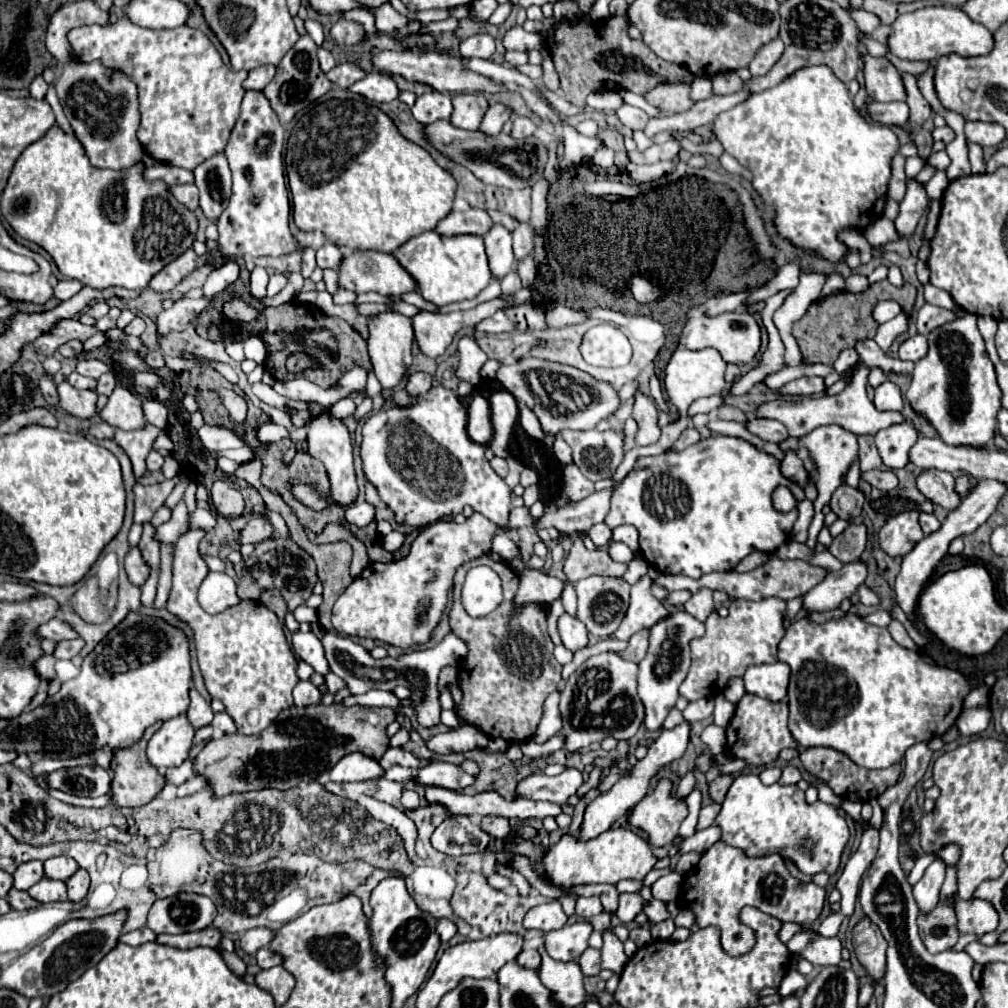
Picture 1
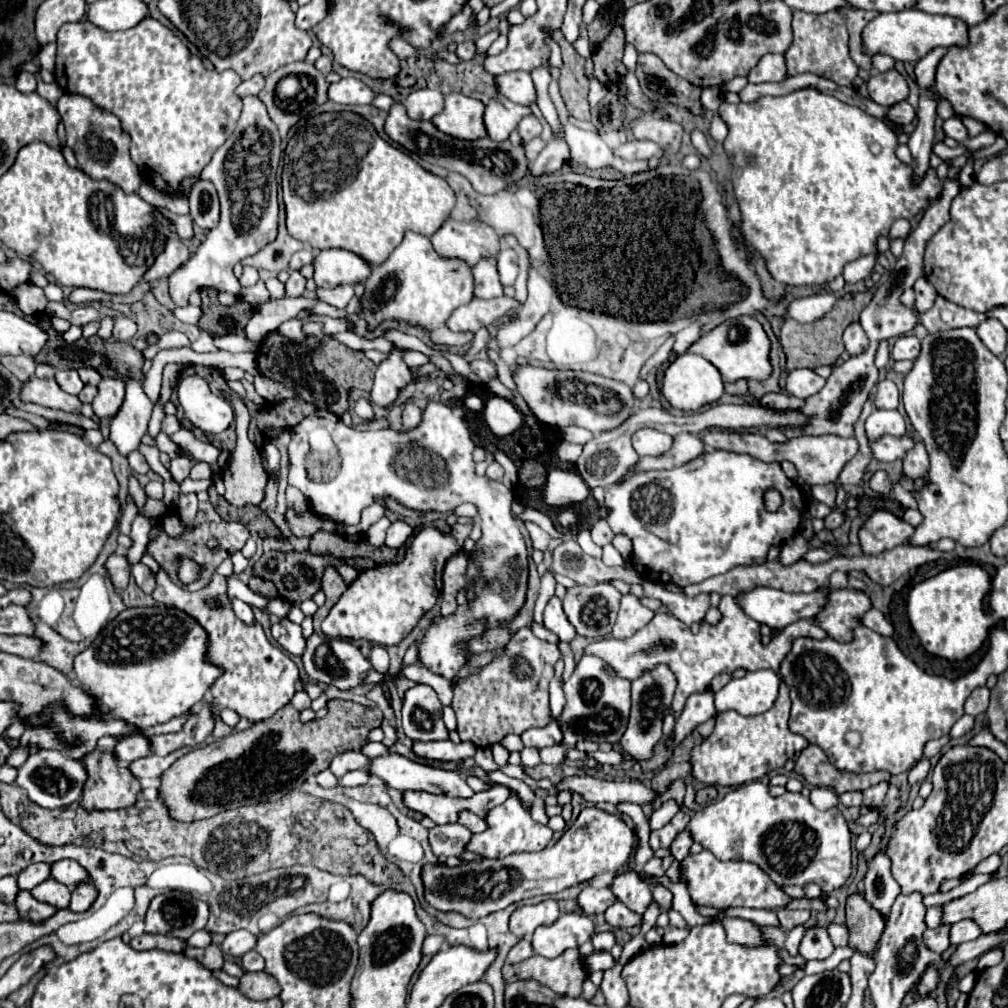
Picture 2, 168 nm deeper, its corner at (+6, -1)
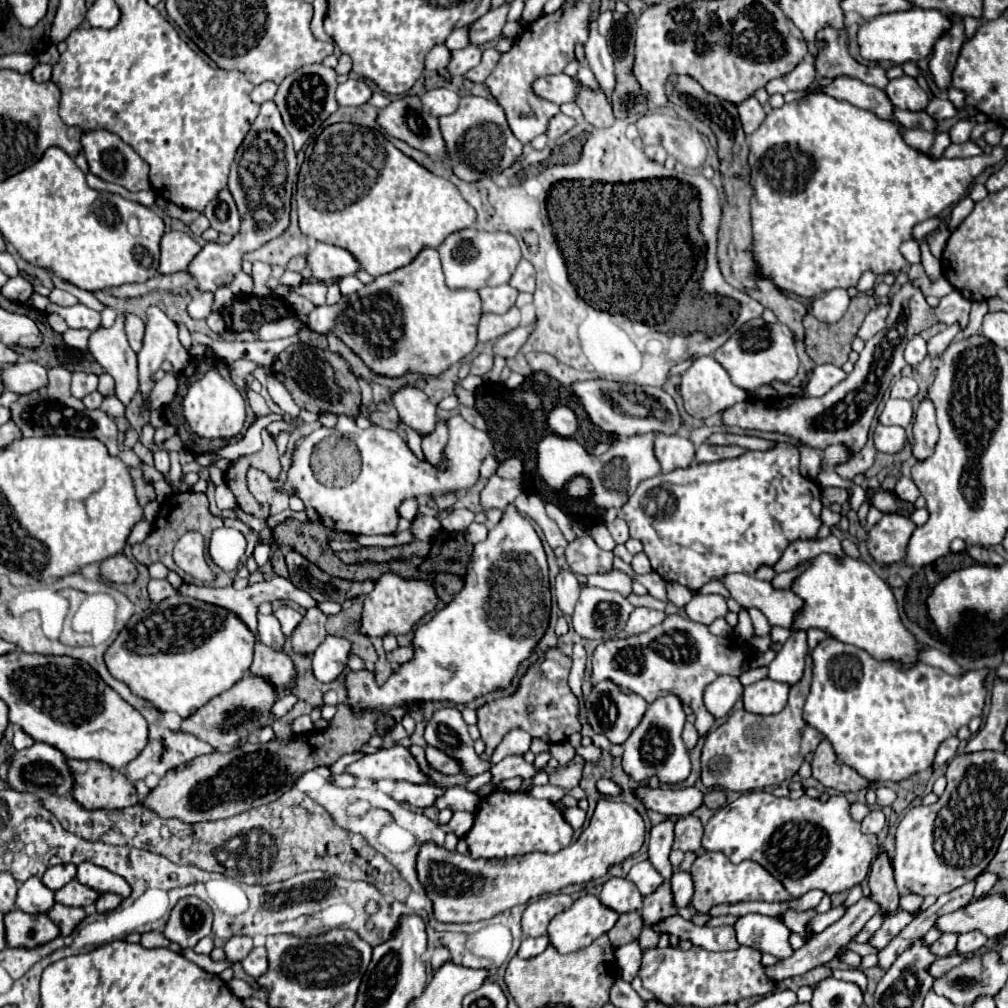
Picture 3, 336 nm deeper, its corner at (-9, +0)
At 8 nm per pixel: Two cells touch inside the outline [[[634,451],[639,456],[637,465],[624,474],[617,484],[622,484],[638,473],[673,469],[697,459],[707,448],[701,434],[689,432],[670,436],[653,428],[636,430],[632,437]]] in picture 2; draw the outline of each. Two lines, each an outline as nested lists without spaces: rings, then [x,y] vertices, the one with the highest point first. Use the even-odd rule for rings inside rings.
[[[653,428],[636,430],[632,437],[632,445],[636,454],[641,456],[661,456],[673,445],[673,436]]]
[[[689,432],[677,434],[673,438],[673,445],[661,456],[641,456],[637,465],[624,474],[617,484],[622,484],[638,473],[673,469],[682,466],[690,460],[697,459],[707,448],[702,441],[701,434],[695,435]]]

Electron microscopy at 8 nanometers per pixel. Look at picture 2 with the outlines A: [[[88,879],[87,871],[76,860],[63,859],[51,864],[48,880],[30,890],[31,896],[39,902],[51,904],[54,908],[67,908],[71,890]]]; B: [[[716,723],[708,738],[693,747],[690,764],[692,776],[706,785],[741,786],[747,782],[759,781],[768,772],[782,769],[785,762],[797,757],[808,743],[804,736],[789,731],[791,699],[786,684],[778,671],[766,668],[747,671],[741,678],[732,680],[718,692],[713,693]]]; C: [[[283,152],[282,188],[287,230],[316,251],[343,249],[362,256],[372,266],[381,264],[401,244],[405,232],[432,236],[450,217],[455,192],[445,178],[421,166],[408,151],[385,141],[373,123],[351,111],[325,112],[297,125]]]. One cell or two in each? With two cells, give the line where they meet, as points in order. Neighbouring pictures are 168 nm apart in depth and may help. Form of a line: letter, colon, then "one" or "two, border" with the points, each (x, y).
A: two, border (49, 877), (60, 881), (70, 890)
B: two, border (782, 681), (772, 706), (762, 713), (743, 715), (728, 709), (716, 715)
C: one

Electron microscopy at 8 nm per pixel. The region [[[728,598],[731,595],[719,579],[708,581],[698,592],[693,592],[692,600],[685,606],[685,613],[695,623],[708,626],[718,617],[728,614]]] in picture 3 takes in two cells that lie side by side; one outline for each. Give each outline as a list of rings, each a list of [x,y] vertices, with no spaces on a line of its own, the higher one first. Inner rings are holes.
[[[714,579],[712,581],[708,581],[706,585],[703,585],[701,589],[699,589],[698,593],[706,594],[706,595],[722,595],[725,599],[731,598],[729,591],[724,587],[724,584],[718,579]]]
[[[693,592],[692,600],[686,604],[685,613],[695,623],[710,625],[718,617],[724,617],[729,612],[727,599],[722,595],[704,595]]]

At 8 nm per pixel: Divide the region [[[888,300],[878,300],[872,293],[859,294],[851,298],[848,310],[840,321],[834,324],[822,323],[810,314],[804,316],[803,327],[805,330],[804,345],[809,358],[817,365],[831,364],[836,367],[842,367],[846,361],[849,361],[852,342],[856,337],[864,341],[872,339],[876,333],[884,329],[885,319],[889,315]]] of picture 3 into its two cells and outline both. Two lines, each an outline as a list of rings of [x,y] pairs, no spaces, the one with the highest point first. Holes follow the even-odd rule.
[[[872,293],[859,294],[851,298],[848,310],[840,318],[840,321],[834,324],[822,323],[810,314],[805,315],[803,320],[805,339],[803,339],[803,343],[806,345],[805,351],[809,358],[817,365],[831,364],[842,367],[846,361],[849,361],[848,355],[851,351],[852,342],[857,337],[858,330],[864,322],[866,314],[876,307],[877,302],[878,299]]]
[[[878,300],[876,307],[866,314],[866,318],[864,318],[864,322],[858,330],[857,337],[868,341],[872,339],[876,333],[879,333],[881,329],[884,329],[885,319],[888,318],[889,315],[889,308],[888,300]]]

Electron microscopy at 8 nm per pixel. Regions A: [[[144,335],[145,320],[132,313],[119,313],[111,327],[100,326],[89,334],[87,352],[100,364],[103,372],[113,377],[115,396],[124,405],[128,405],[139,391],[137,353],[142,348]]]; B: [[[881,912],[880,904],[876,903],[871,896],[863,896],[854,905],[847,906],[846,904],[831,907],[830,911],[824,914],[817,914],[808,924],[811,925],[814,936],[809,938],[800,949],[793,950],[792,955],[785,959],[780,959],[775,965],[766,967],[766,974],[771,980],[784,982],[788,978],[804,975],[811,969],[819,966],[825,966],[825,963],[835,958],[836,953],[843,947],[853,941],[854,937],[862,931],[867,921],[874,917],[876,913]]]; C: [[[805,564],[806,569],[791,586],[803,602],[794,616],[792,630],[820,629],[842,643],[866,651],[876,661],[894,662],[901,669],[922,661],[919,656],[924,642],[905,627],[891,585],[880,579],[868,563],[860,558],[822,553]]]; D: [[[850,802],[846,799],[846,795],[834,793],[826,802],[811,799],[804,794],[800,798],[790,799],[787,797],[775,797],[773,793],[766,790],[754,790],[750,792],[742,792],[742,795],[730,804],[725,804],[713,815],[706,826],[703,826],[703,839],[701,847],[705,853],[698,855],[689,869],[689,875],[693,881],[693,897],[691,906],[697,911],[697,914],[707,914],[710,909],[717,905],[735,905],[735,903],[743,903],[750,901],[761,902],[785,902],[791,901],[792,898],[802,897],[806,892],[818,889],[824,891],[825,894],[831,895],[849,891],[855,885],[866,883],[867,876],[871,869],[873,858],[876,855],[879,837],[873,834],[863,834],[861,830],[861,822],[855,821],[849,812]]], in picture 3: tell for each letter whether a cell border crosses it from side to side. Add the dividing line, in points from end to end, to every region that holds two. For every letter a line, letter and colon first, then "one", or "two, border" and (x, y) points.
A: two, border (125, 314), (124, 332), (129, 346), (136, 353)
B: two, border (847, 906), (845, 912), (837, 920), (814, 934)
C: one
D: two, border (706, 852), (718, 850), (734, 863), (748, 859), (761, 864), (792, 897)

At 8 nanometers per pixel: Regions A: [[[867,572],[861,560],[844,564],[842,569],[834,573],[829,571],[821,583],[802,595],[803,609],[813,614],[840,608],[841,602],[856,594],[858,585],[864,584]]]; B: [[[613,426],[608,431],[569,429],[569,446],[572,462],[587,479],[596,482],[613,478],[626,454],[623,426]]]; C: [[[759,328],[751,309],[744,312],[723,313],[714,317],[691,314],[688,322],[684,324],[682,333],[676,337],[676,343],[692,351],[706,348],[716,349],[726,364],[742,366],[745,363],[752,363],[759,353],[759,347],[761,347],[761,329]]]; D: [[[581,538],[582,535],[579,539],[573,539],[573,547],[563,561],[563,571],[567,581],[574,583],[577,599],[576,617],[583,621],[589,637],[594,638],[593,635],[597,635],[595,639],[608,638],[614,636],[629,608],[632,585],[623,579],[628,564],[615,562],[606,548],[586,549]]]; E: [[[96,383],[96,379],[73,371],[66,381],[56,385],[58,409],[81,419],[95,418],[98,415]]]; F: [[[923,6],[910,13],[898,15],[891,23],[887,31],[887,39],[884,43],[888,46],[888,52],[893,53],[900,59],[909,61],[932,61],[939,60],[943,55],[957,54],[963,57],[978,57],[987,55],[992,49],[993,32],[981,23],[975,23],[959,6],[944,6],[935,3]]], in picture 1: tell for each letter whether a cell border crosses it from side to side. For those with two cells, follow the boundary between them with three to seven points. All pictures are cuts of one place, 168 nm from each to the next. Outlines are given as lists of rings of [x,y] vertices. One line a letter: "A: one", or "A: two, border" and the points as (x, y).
A: one
B: one
C: one
D: two, border (622, 578), (620, 576), (592, 575), (580, 578), (574, 584)
E: two, border (66, 381), (76, 388), (95, 390)
F: one

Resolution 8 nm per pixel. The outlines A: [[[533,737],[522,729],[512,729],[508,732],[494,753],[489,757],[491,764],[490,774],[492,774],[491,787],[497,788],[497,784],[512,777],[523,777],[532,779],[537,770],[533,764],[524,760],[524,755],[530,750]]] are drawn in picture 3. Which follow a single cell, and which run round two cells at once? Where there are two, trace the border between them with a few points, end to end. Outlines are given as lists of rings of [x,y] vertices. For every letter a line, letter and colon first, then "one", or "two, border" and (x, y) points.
A: two, border (521, 756), (519, 754), (511, 754), (491, 764)

